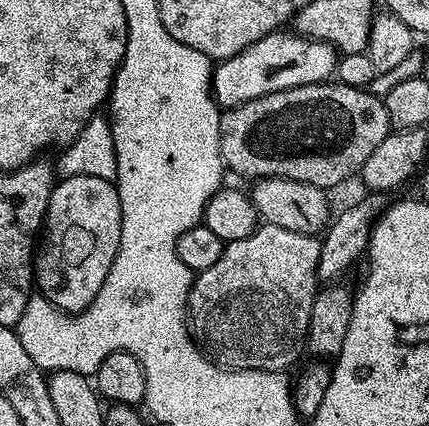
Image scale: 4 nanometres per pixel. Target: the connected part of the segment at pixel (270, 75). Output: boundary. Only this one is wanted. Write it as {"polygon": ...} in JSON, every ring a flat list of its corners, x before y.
{"polygon":[[275,32,264,36,260,40,256,40,256,44,244,48,244,52,231,58,223,58,213,67,212,93,220,107,239,106,242,102,256,100,260,96,268,96,272,92,284,92,288,88,324,82,335,73,340,55,334,47,315,38,304,38,297,32,286,33]]}

